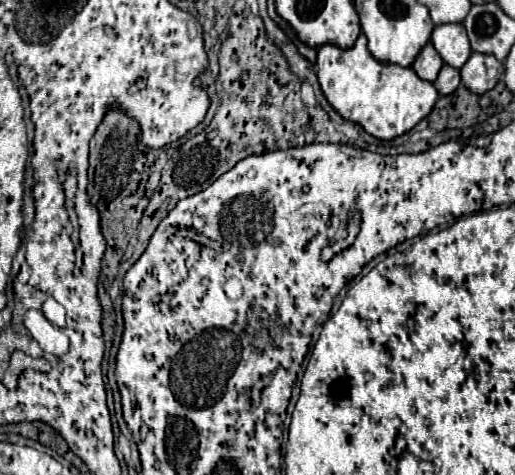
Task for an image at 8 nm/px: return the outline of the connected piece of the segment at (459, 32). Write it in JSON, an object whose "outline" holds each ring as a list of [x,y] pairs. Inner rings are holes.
{"outline":[[[441,24],[435,26],[431,42],[445,64],[453,68],[463,68],[471,56],[471,46],[463,24]]]}

